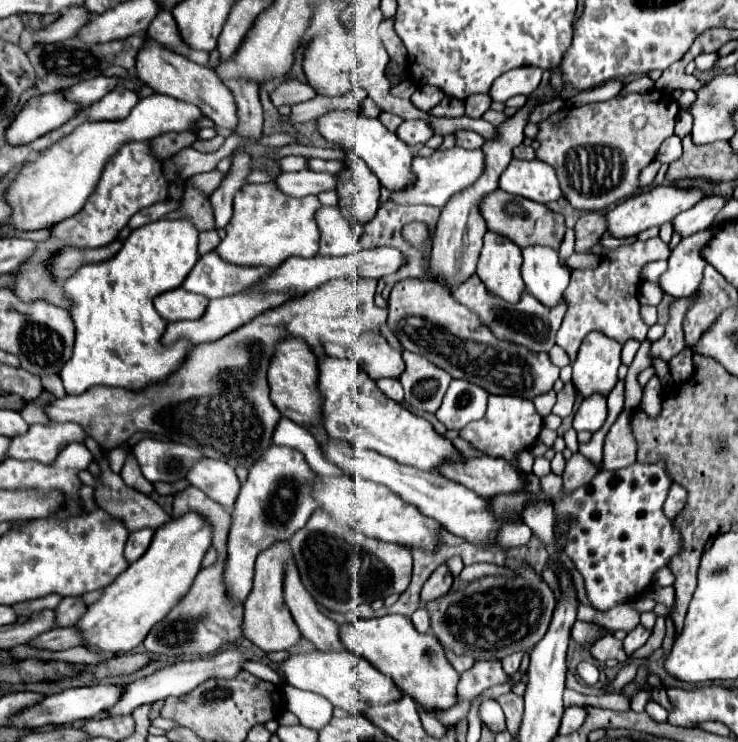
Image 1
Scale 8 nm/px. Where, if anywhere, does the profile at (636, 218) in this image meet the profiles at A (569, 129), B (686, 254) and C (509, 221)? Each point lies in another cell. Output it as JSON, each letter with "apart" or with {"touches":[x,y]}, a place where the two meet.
{"A":{"touches":[629,197]},"B":"apart","C":"apart"}

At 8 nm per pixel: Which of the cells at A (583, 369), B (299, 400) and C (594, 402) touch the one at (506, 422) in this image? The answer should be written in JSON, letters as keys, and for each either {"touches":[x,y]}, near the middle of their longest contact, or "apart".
{"A":"apart","B":"apart","C":"apart"}

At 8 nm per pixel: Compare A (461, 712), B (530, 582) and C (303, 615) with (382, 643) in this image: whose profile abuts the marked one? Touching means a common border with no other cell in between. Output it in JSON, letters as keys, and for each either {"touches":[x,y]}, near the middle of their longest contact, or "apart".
{"A":{"touches":[447,709]},"B":{"touches":[438,640]},"C":{"touches":[340,637]}}

